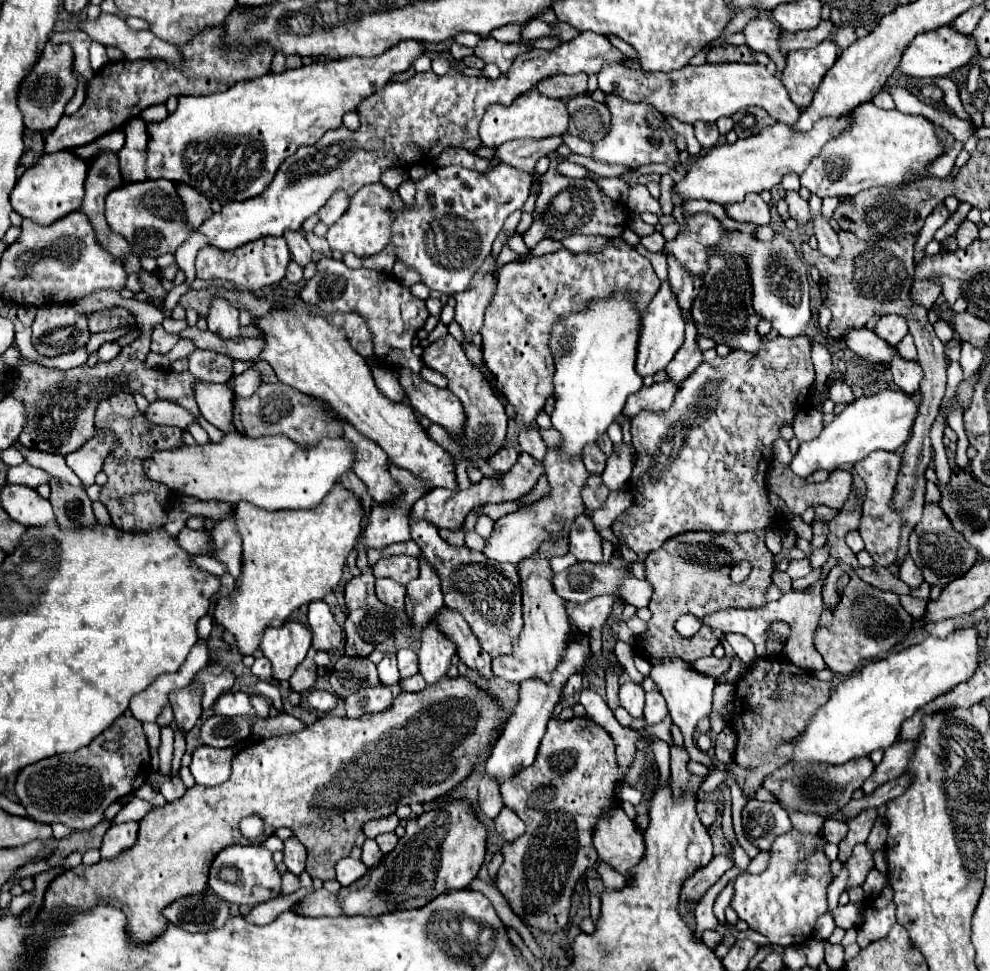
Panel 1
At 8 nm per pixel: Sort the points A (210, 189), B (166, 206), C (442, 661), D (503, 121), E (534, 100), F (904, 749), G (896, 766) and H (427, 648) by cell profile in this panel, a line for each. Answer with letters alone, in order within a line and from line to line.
A
B
C H
D E
F G

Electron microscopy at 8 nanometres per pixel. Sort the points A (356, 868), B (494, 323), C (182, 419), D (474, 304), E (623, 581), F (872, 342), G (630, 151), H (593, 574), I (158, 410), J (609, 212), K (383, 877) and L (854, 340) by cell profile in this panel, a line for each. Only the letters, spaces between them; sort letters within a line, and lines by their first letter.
A
B
C I
D
E H
F L
G
J
K

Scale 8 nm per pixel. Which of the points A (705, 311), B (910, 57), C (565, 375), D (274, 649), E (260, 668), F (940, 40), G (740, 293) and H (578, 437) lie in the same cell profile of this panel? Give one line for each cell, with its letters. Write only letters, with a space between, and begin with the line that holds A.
A G
B F
C H
D
E

